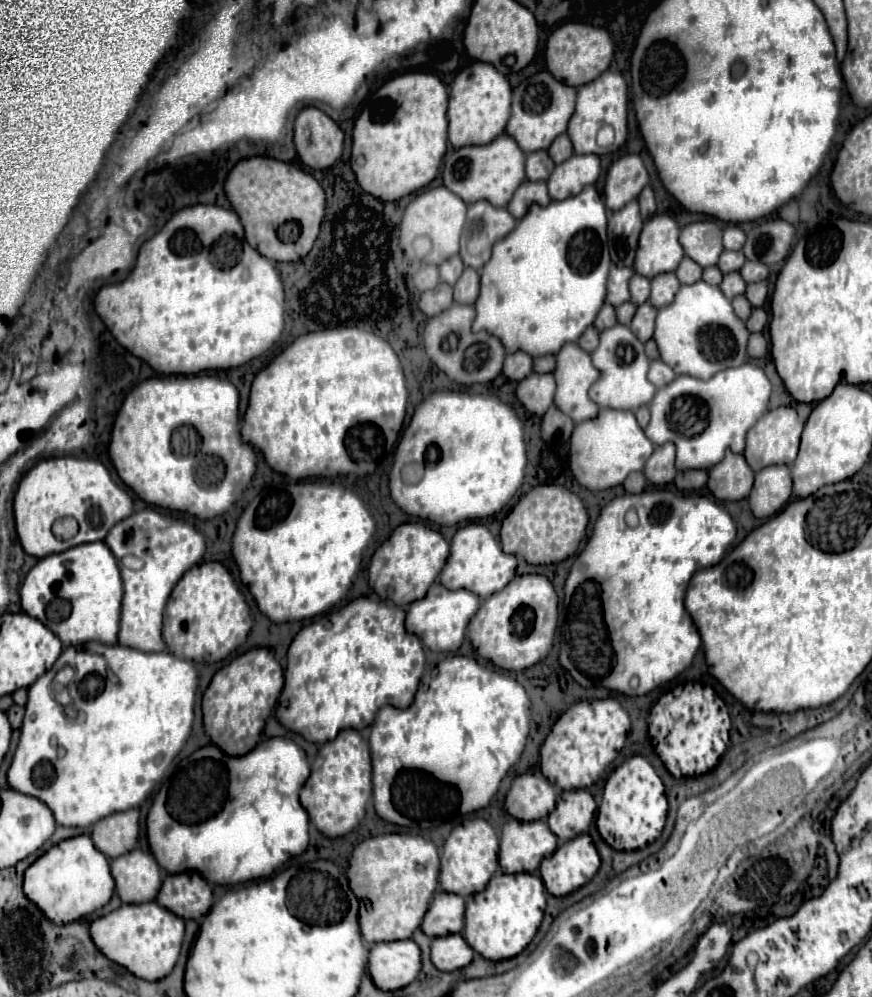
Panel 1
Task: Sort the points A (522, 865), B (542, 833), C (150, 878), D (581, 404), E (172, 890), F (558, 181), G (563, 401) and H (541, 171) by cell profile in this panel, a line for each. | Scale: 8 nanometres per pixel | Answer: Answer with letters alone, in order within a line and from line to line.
A B
C
D G
E
F
H

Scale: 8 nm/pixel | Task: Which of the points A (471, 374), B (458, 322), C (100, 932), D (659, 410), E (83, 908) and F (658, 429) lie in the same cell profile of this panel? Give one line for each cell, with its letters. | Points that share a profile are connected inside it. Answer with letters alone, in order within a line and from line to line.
A B
C
D F
E

